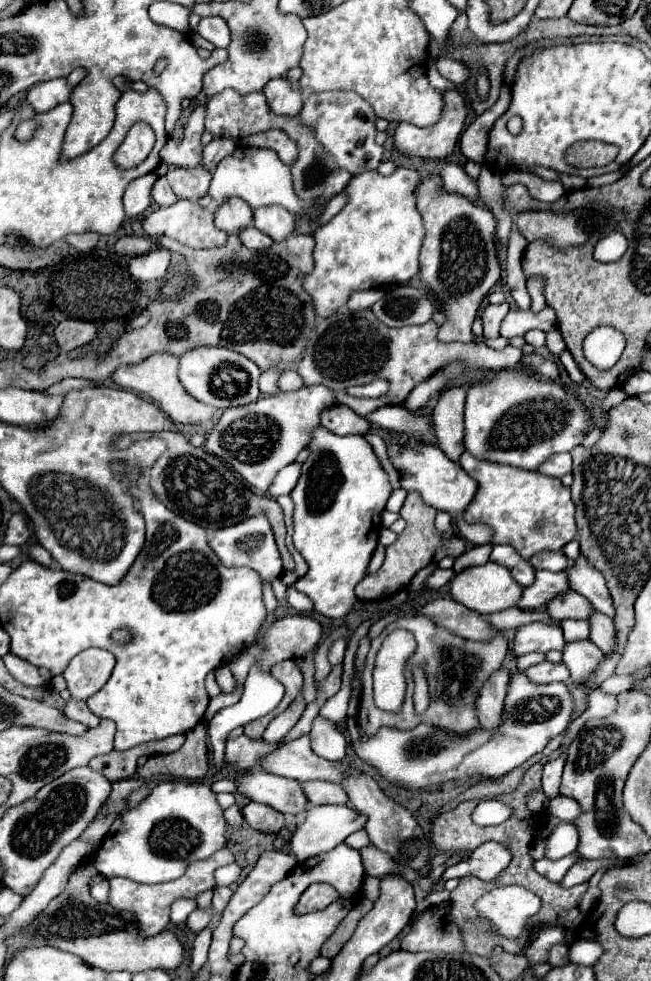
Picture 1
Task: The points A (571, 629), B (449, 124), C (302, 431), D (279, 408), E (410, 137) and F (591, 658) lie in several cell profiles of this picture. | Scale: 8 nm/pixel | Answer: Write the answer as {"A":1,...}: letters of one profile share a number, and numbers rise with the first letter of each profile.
{"A":1,"B":2,"C":3,"D":3,"E":2,"F":4}

